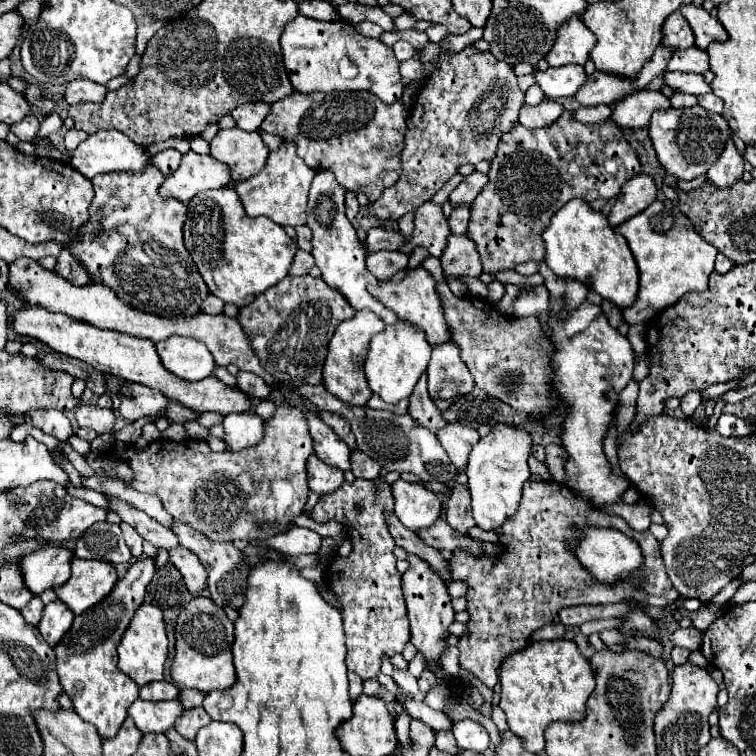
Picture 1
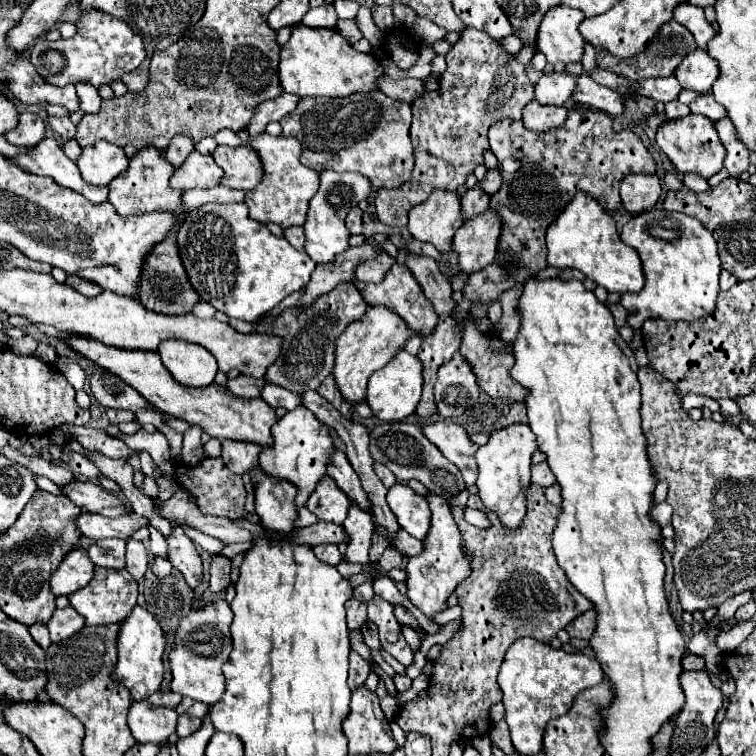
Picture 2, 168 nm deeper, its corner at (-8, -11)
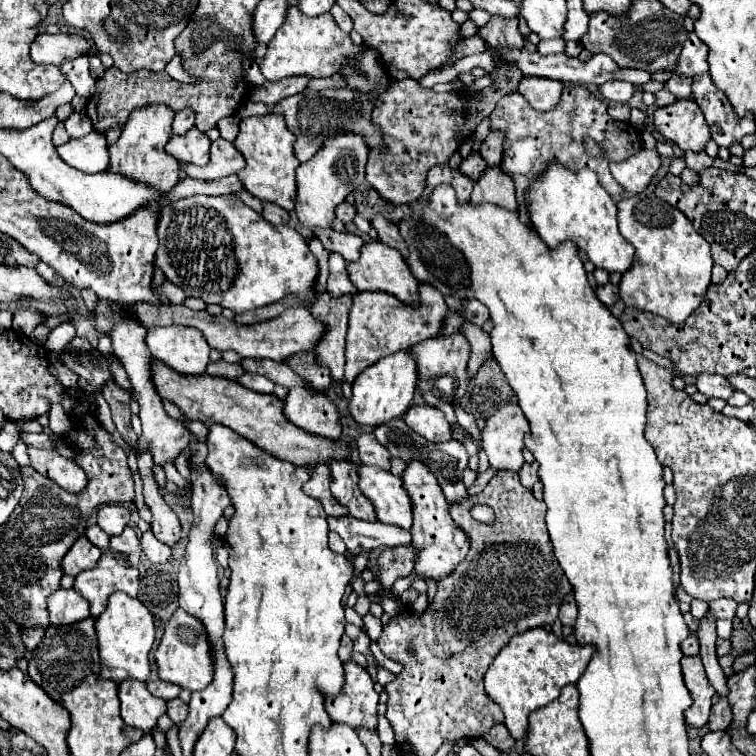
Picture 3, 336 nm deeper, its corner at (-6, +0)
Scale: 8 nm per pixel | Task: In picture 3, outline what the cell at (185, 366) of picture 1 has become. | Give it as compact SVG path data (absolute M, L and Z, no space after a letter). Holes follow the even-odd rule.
M151 328L147 330L147 346L155 360L165 362L179 374L203 374L209 364L211 348L195 328Z

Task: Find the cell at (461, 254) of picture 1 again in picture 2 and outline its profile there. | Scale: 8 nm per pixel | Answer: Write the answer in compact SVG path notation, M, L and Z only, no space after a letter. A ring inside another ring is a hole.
M487 209L477 219L465 221L453 239L453 251L459 255L459 265L465 273L479 271L495 261L499 245L499 215Z

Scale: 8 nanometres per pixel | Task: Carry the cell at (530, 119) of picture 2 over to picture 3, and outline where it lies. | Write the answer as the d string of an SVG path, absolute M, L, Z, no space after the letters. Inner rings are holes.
M525 76L519 84L519 94L531 104L533 110L549 112L559 104L563 94L563 84L557 80Z

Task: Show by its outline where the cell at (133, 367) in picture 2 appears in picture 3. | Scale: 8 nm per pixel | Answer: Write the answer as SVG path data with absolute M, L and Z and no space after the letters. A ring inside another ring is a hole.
M153 360L153 376L151 376L157 394L163 400L173 402L189 420L201 420L211 424L223 424L235 432L239 432L243 438L251 440L253 444L261 446L265 452L271 452L273 456L287 460L295 466L309 466L313 460L327 462L331 458L349 458L351 450L345 442L339 440L339 444L329 444L329 440L321 440L319 436L309 436L307 432L301 432L297 426L289 424L283 416L283 402L275 394L261 394L253 392L249 388L243 388L235 380L225 380L219 376L185 376L179 372L173 372L167 364L161 364L159 360Z

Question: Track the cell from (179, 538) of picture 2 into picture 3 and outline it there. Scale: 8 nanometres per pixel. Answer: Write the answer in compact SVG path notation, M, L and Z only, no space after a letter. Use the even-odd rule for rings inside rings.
M149 452L139 454L139 474L143 476L145 504L151 508L153 518L155 518L151 524L151 532L155 534L155 538L159 542L173 548L181 540L181 522L179 522L177 514L167 506L163 496L159 494L155 478L151 474L151 466L153 466L151 454Z

